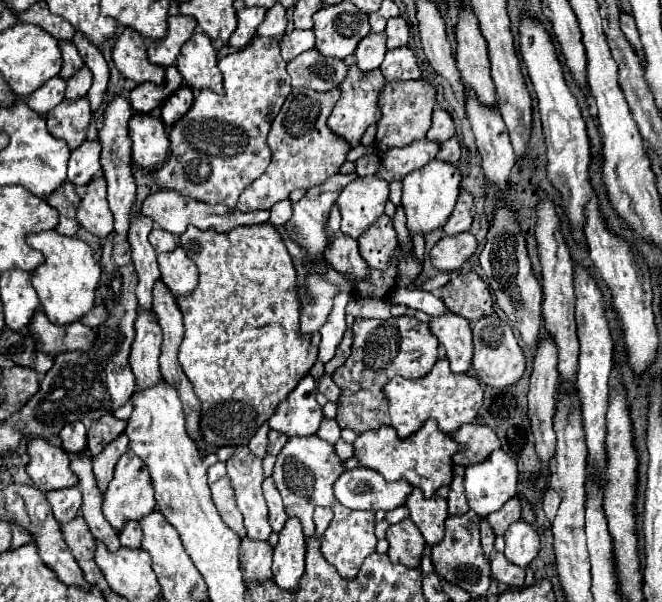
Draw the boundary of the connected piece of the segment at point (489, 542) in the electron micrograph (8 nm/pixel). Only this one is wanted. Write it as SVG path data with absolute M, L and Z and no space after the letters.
M481 519L481 545L487 557L491 557L493 553L493 541L495 541L495 535L491 533L491 527L487 525L487 519Z

